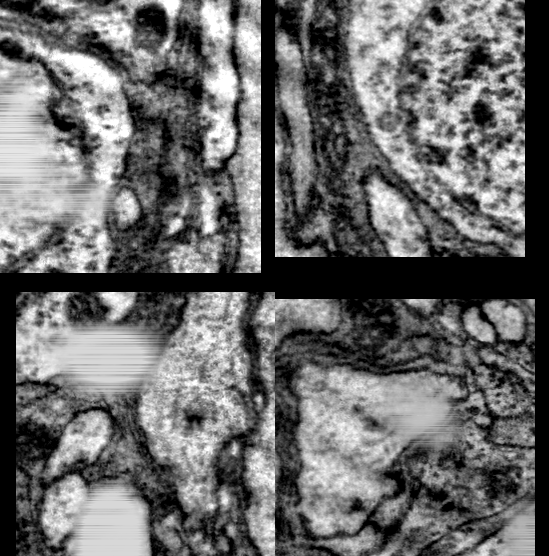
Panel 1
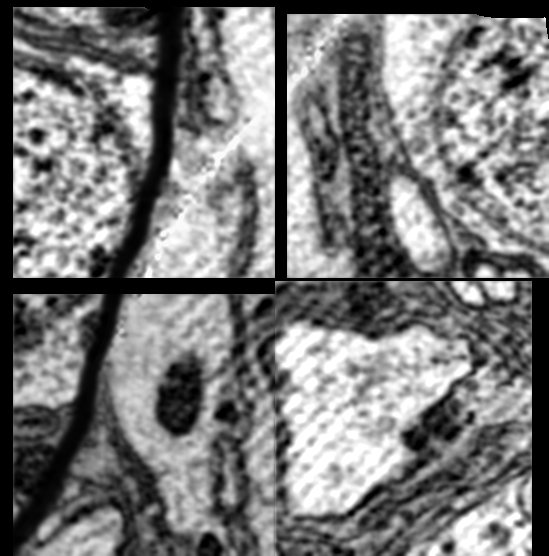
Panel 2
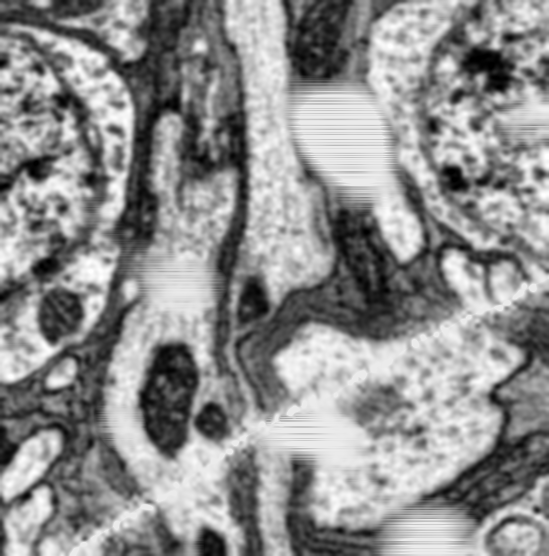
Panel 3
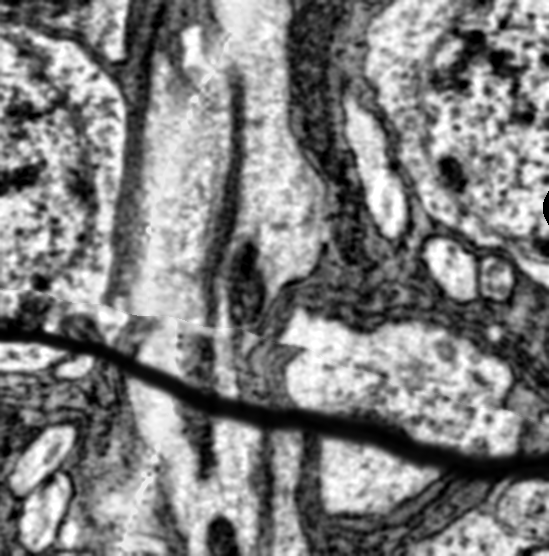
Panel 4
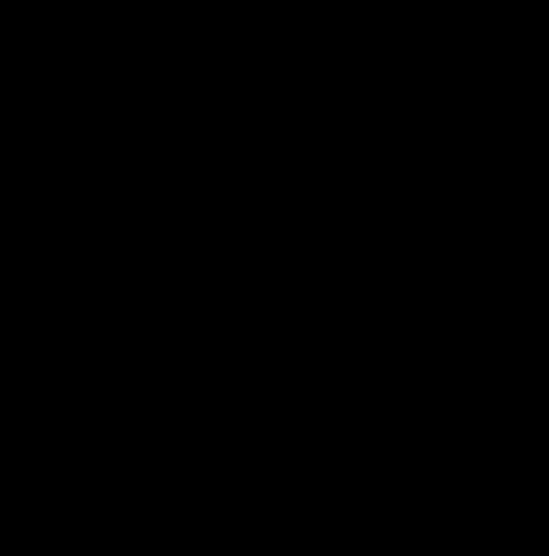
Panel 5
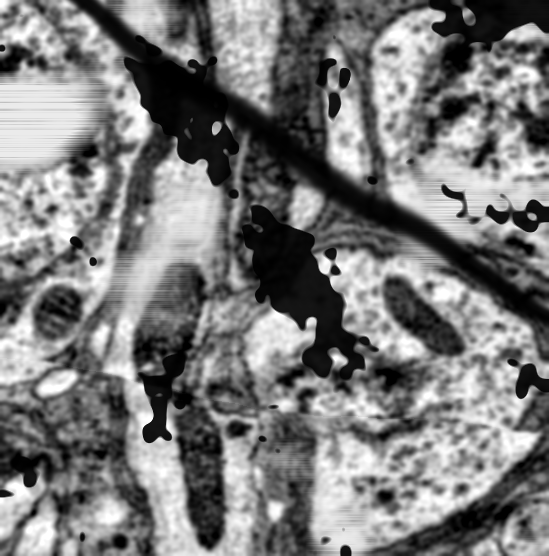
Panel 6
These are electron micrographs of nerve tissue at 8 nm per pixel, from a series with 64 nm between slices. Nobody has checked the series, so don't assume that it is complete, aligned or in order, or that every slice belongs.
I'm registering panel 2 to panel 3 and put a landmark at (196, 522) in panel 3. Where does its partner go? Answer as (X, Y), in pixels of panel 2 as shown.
(192, 531)

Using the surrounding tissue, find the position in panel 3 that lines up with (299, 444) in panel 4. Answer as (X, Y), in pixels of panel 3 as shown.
(286, 473)

